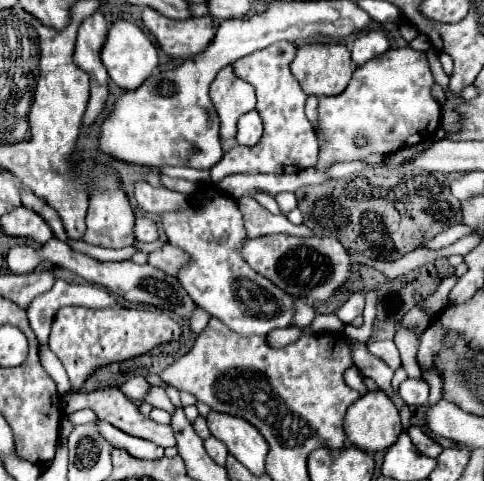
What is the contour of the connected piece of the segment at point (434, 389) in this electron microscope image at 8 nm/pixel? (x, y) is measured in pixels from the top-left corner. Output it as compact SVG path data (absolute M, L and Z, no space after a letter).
M421 368L424 379L430 386L429 404L436 404L439 400L443 399L443 383L441 378L423 368Z

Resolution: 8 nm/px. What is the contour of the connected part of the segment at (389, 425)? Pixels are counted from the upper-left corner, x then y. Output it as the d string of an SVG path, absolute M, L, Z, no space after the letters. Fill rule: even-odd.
M381 388L369 390L355 404L351 404L347 408L345 434L347 434L347 438L349 438L351 444L363 448L365 452L377 452L377 450L389 448L397 440L397 436L401 434L401 430L403 430L403 426L401 426L399 412L397 412L395 404L389 400L387 392L383 392Z

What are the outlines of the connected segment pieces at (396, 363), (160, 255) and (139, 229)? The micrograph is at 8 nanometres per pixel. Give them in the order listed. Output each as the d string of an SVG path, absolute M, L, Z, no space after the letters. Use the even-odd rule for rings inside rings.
M383 340L383 342L369 342L367 344L369 352L375 354L377 358L381 358L383 362L389 364L391 370L397 370L401 368L401 358L399 358L399 350L395 346L393 340Z
M165 244L161 250L149 254L149 264L171 276L177 276L179 270L189 264L189 256L187 252L175 248L173 244Z
M147 216L137 218L137 222L135 222L135 238L141 240L141 242L153 242L153 240L157 240L159 238L157 224L151 218L147 218Z

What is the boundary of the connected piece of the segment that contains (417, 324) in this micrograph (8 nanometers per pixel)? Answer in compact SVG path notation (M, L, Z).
M411 308L411 312L407 312L407 316L403 316L403 320L399 320L397 326L403 326L403 328L413 330L421 338L423 330L427 330L427 324L431 324L431 316L427 316L419 308Z

